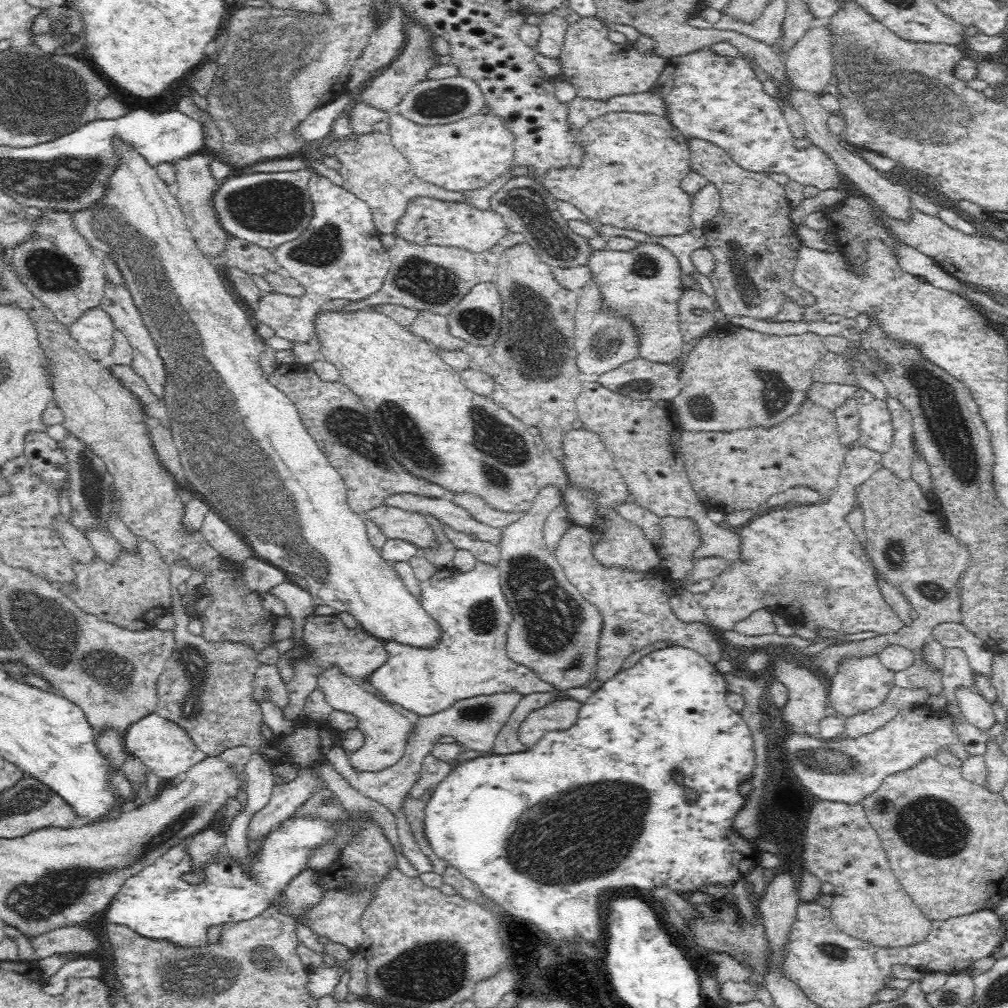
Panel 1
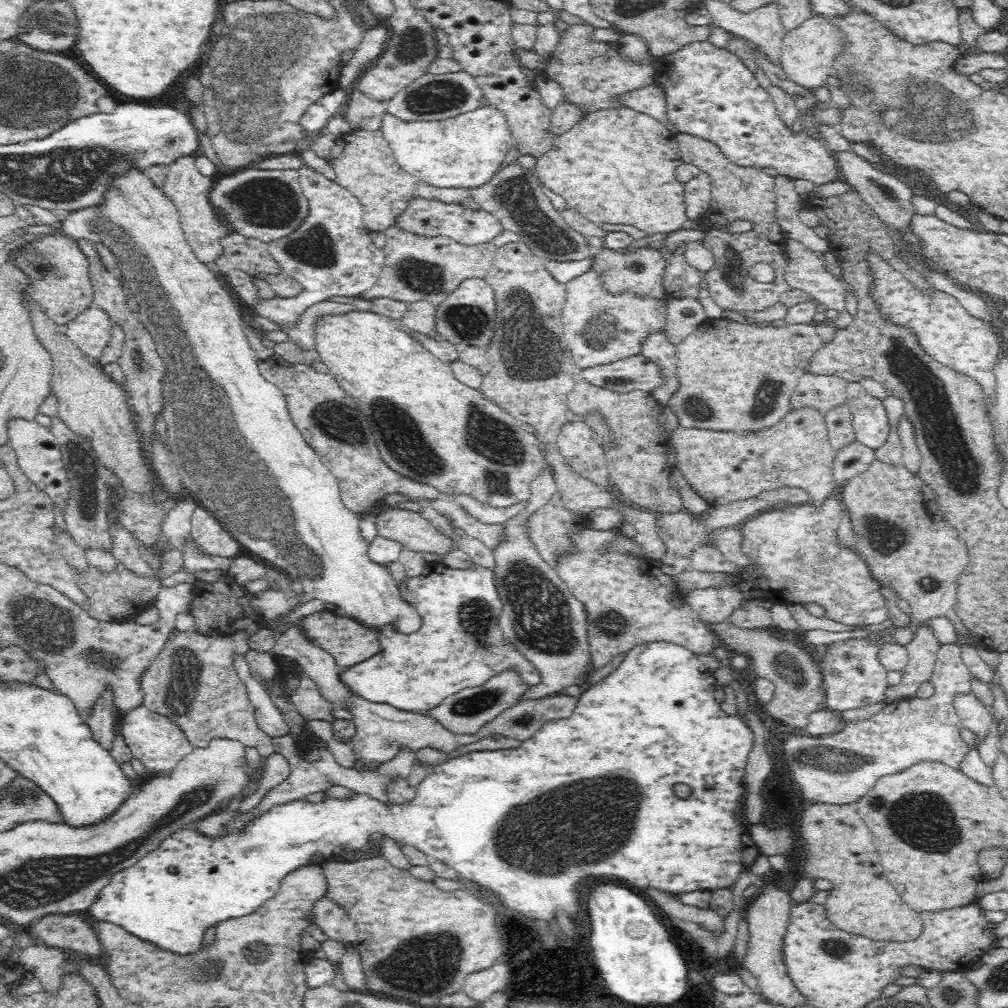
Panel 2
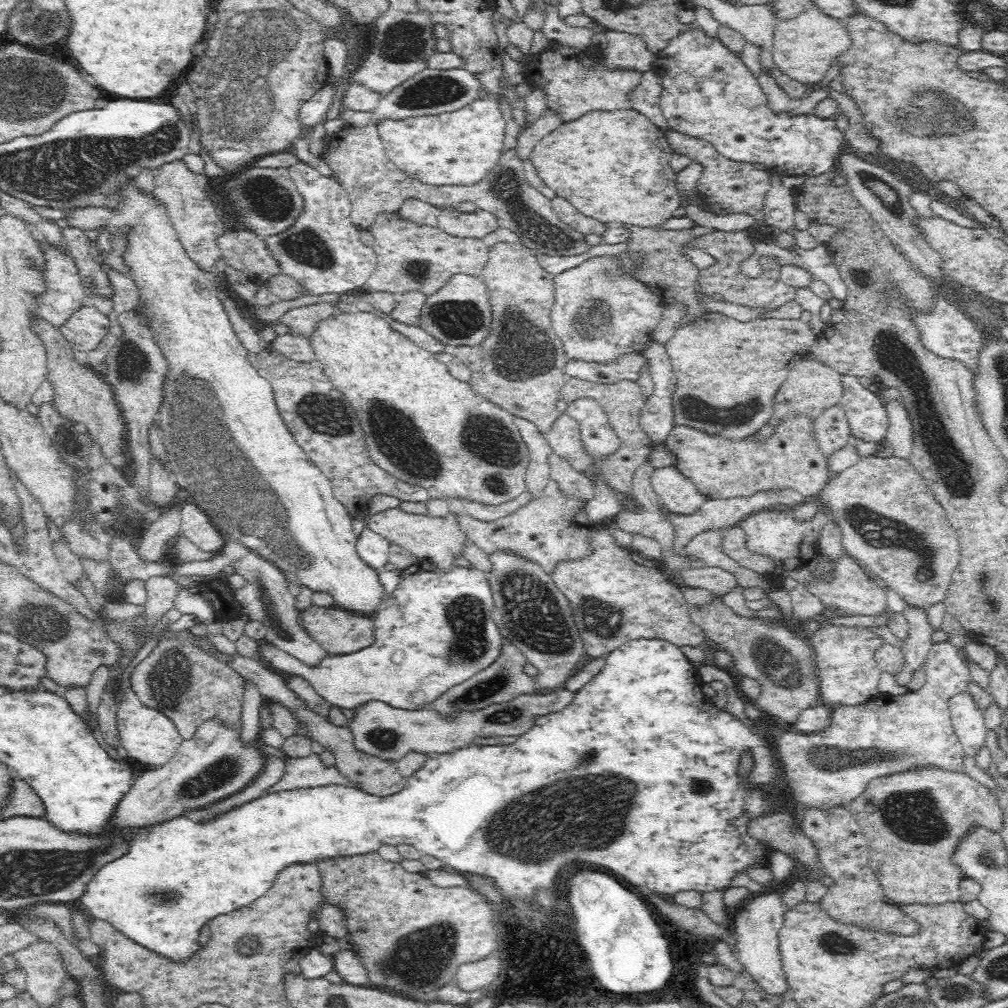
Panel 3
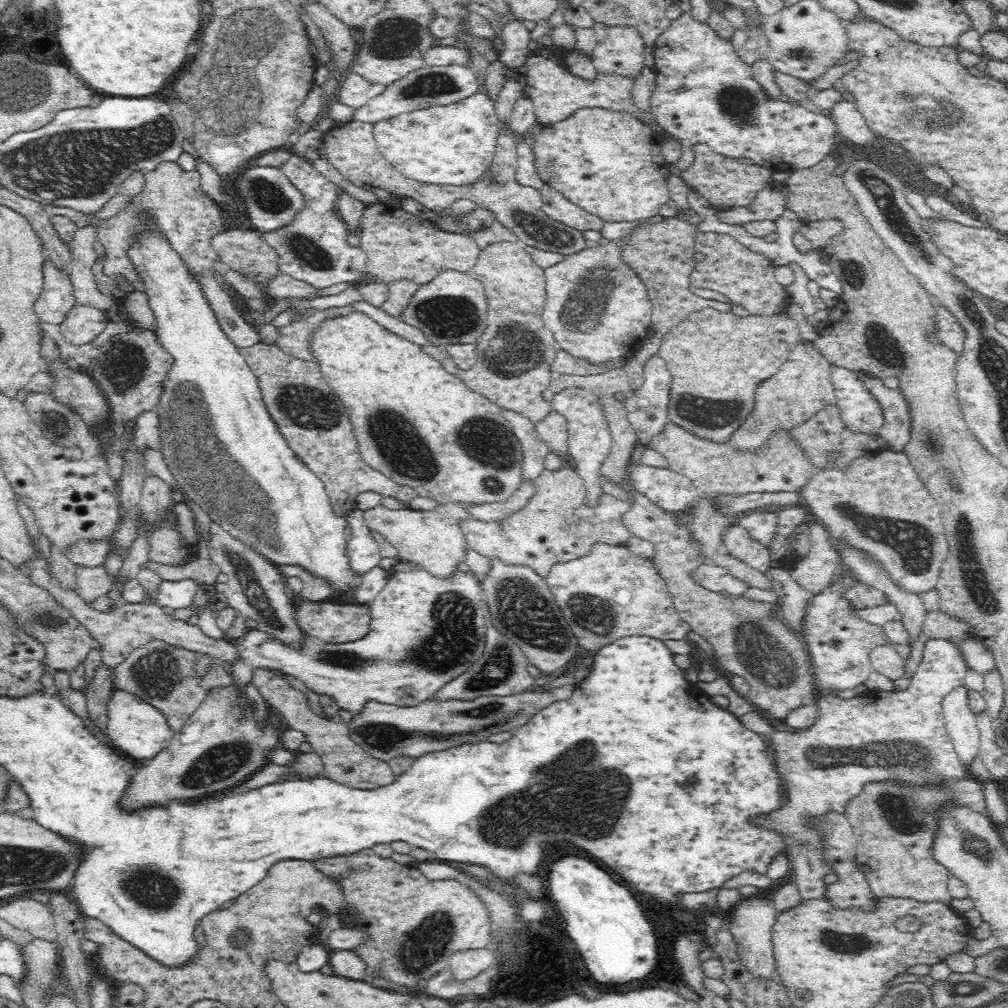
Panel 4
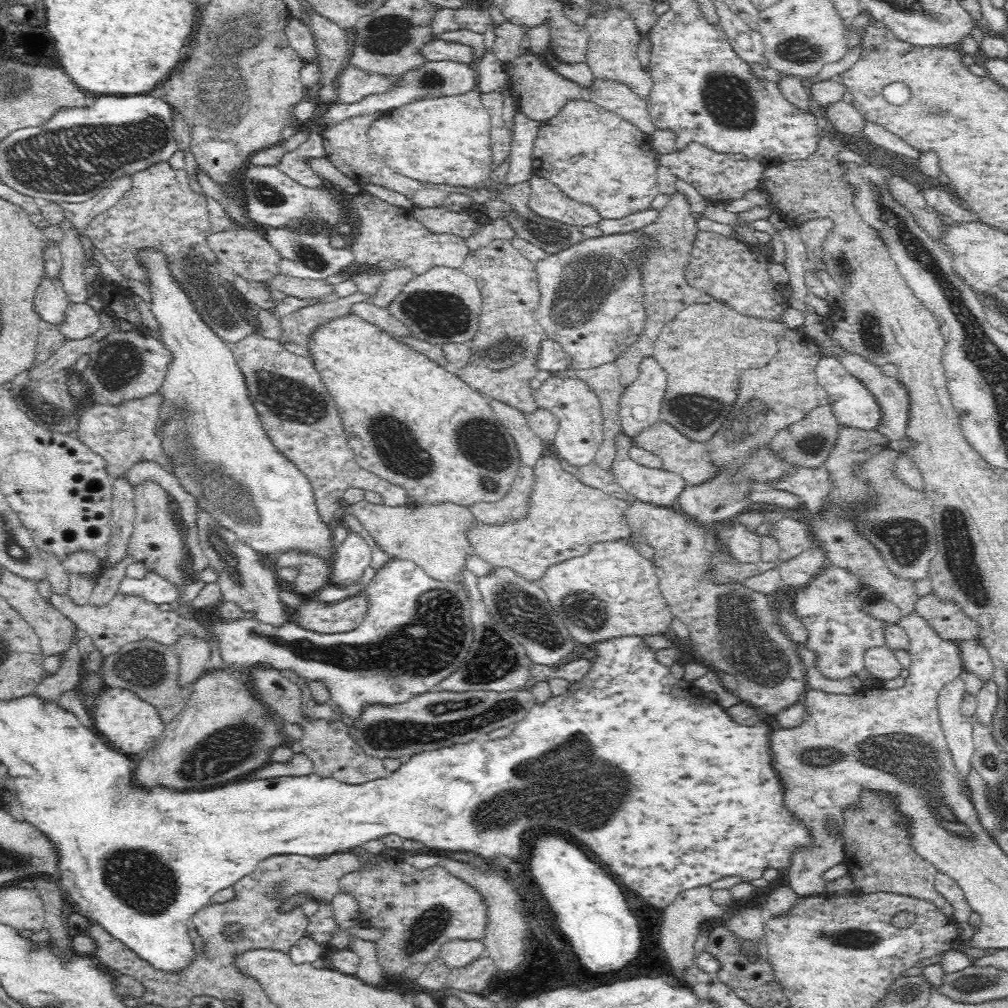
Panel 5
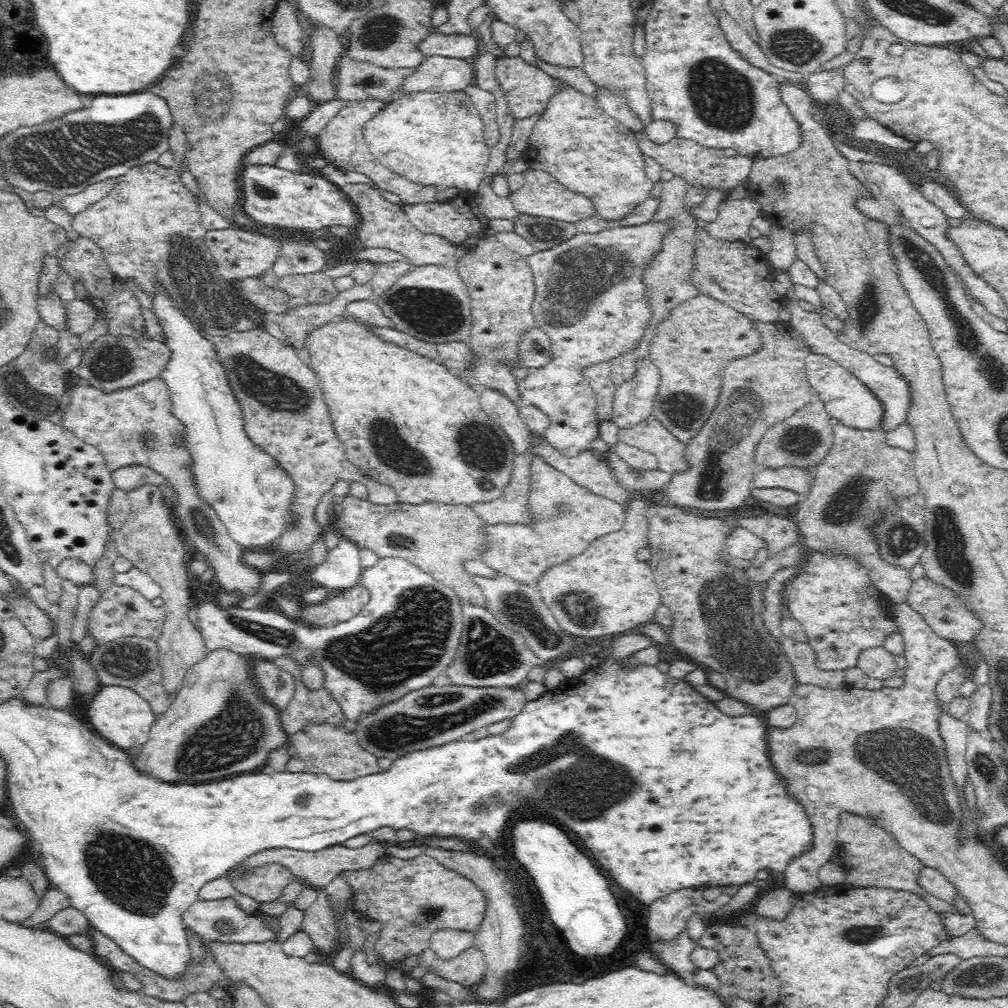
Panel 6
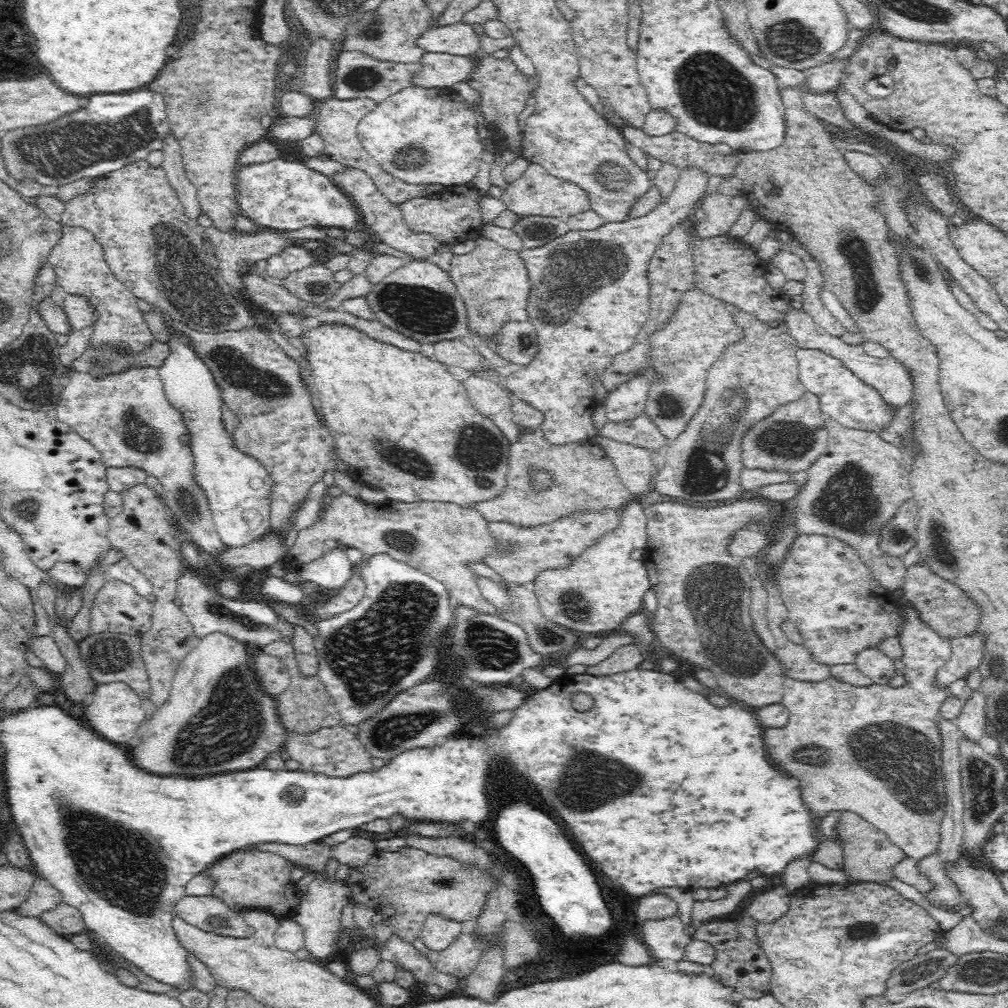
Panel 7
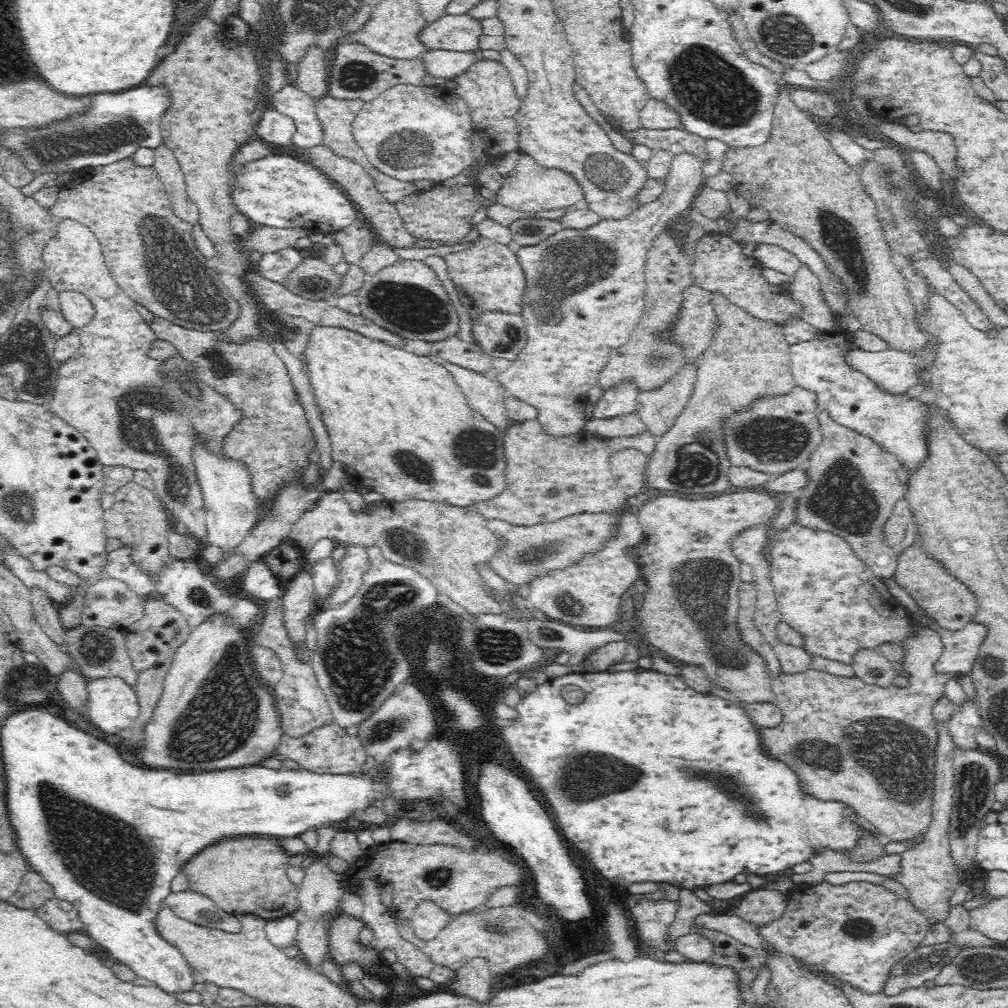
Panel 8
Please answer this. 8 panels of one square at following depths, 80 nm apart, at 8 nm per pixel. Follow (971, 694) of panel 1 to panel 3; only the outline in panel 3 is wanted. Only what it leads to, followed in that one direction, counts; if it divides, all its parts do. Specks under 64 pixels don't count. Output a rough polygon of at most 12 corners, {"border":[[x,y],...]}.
{"border":[[966,690],[951,699],[949,722],[962,754],[985,746],[986,711]]}

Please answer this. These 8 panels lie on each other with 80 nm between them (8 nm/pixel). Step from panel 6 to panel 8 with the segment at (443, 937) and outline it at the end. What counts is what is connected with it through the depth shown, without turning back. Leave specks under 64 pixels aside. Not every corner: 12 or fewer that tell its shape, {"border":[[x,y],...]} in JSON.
{"border":[[432,900],[418,902],[410,924],[420,939],[431,939],[448,919]]}

